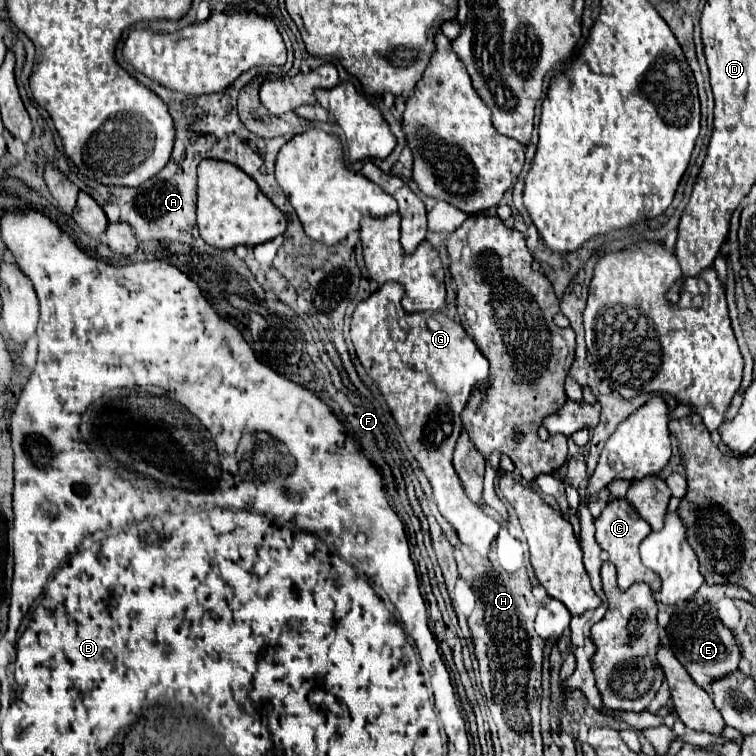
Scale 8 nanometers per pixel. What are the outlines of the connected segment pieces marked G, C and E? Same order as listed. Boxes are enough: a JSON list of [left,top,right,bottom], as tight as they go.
[[351,284,499,558],[595,498,659,590],[667,602,741,692]]

